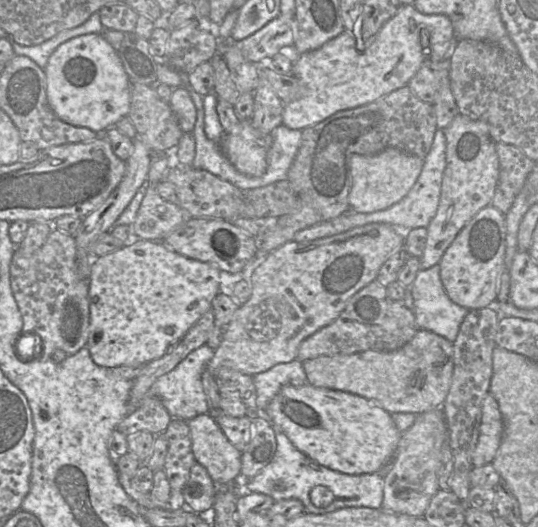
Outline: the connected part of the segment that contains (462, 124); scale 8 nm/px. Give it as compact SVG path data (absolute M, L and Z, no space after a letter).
M458 114L443 132L446 138L446 168L438 209L427 227L426 246L420 258L422 270L440 263L458 233L481 209L492 205L499 180L496 142L491 138L485 122Z

